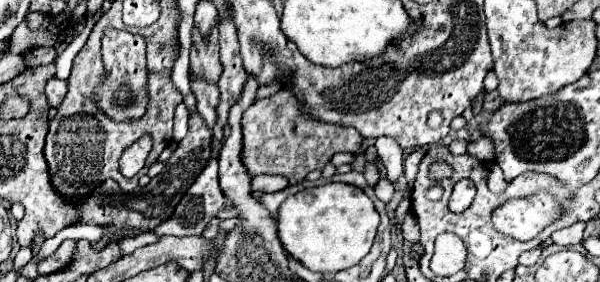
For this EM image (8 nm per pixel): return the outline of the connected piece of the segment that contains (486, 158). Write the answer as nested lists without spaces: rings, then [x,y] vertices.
[[[482,137],[482,139],[474,139],[468,145],[468,153],[476,155],[478,159],[482,159],[484,163],[490,163],[494,159],[494,147],[492,147],[492,139],[490,137]]]

